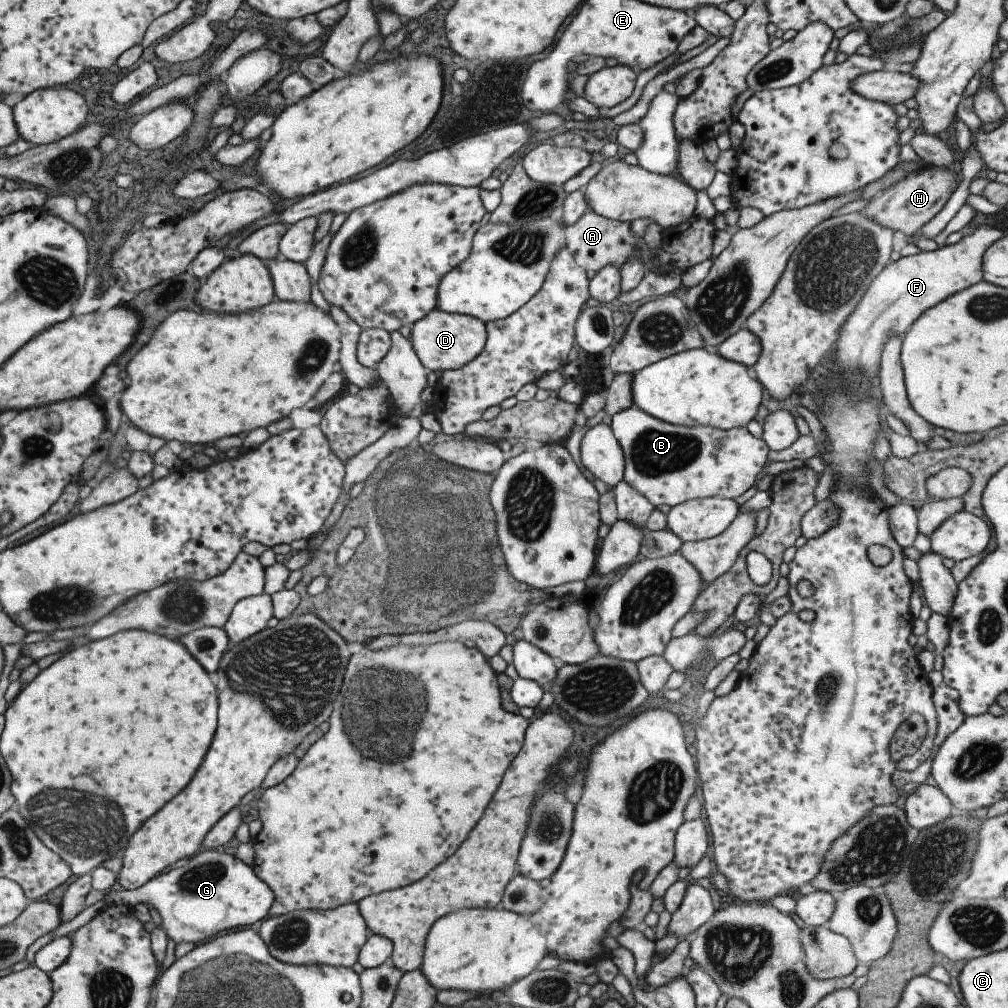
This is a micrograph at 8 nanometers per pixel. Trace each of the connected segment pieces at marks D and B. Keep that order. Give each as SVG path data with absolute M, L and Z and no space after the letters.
M433 309L412 324L409 340L415 356L426 369L443 372L461 368L471 362L483 350L486 335L484 323L473 316Z
M635 406L612 414L609 428L623 453L622 479L631 488L635 488L635 492L645 496L645 500L648 500L654 508L672 507L689 499L713 496L734 500L755 484L755 478L761 472L769 454L763 439L753 437L745 427L723 430L708 426L673 425L649 416Z

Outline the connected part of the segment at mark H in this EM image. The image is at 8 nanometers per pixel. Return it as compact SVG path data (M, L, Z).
M943 167L941 172L939 170L937 172L913 171L867 200L867 204L859 210L859 214L863 214L865 218L873 220L883 228L889 228L891 232L901 232L906 237L912 236L943 208L955 188L957 186L955 186L953 171L946 167Z

